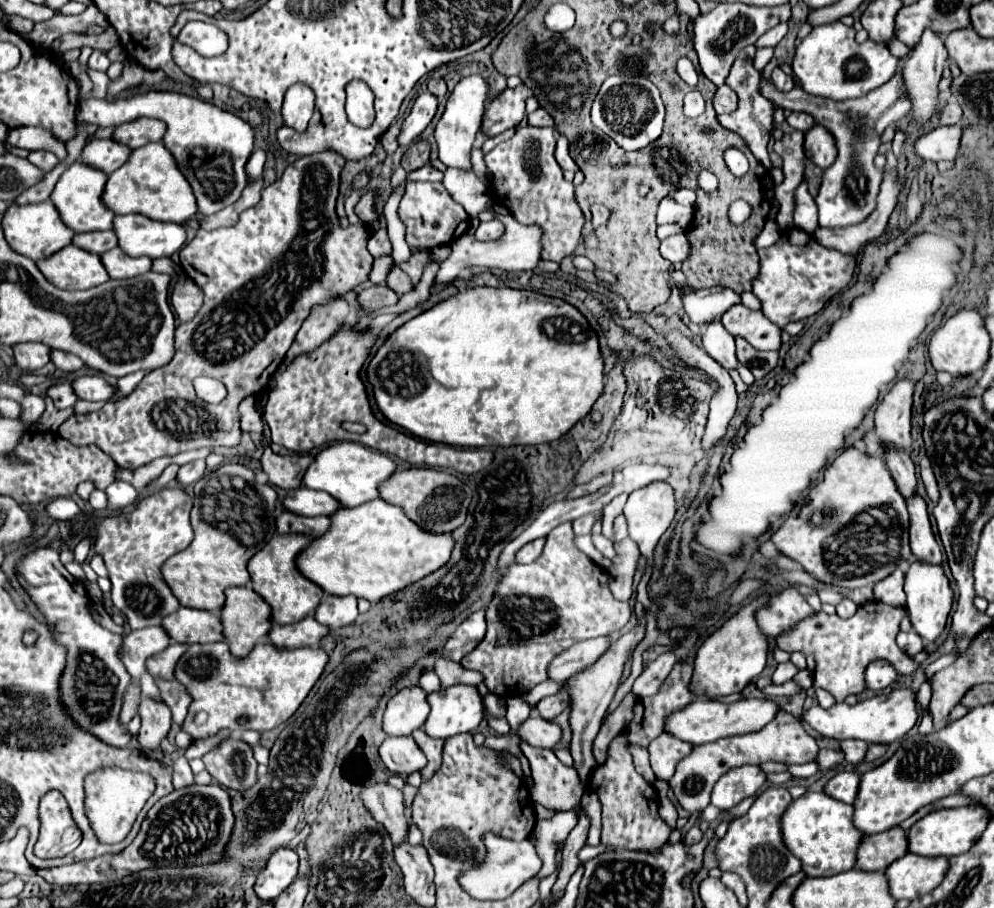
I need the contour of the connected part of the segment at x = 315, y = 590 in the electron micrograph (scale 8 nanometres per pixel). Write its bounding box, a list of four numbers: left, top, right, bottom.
[249,535,323,625]

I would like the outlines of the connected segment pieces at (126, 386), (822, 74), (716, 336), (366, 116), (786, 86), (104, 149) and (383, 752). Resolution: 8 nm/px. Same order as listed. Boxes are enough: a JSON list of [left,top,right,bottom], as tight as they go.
[[109,373,145,401],[793,21,897,101],[703,321,739,371],[347,81,375,127],[771,67,793,91],[79,139,131,175],[379,737,427,777]]

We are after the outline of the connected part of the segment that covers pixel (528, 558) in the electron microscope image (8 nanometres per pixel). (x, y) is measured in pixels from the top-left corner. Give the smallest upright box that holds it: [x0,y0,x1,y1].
[515,539,543,565]

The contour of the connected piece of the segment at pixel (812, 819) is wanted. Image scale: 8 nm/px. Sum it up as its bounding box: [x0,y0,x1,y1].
[779,791,861,877]

